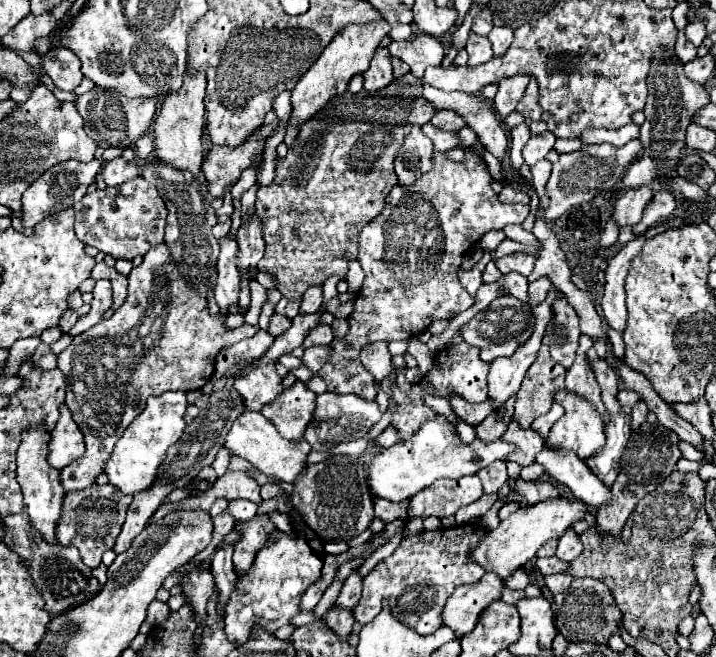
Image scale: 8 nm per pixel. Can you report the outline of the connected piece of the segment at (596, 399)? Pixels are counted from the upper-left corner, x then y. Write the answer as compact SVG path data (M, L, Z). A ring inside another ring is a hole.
M586 334L580 336L580 346L578 346L578 356L576 356L576 362L574 366L566 372L566 388L570 392L574 392L576 396L582 396L584 400L588 400L590 404L596 406L604 426L606 426L606 420L610 422L610 414L606 412L602 400L600 400L600 386L594 378L594 372L590 372L590 364L586 360L586 352L590 350L590 346L594 344L594 340Z

